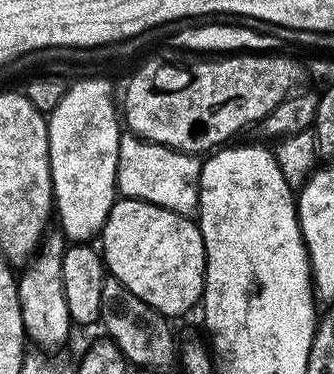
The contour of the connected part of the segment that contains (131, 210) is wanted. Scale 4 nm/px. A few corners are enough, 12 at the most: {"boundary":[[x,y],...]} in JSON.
{"boundary":[[118,199],[101,231],[108,275],[163,316],[205,293],[200,227]]}

